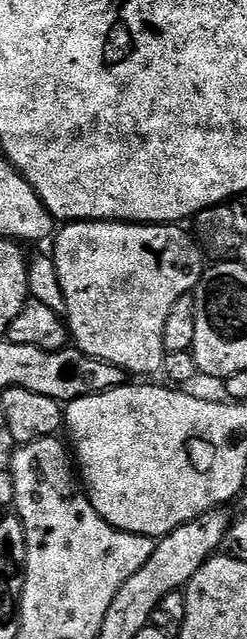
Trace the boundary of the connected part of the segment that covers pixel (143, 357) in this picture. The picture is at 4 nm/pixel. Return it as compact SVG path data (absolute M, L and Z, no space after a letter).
M81 221L78 223L64 223L55 232L54 244L56 248L50 251L53 261L56 262L58 281L66 299L66 322L70 332L70 339L79 350L85 351L90 357L113 363L122 368L129 376L152 375L160 371L164 360L164 338L162 329L166 329L166 317L170 317L170 309L174 309L174 301L178 297L193 294L200 284L200 276L206 270L206 256L200 250L200 244L191 234L184 232L180 225L157 225L154 223L117 223L115 221Z

